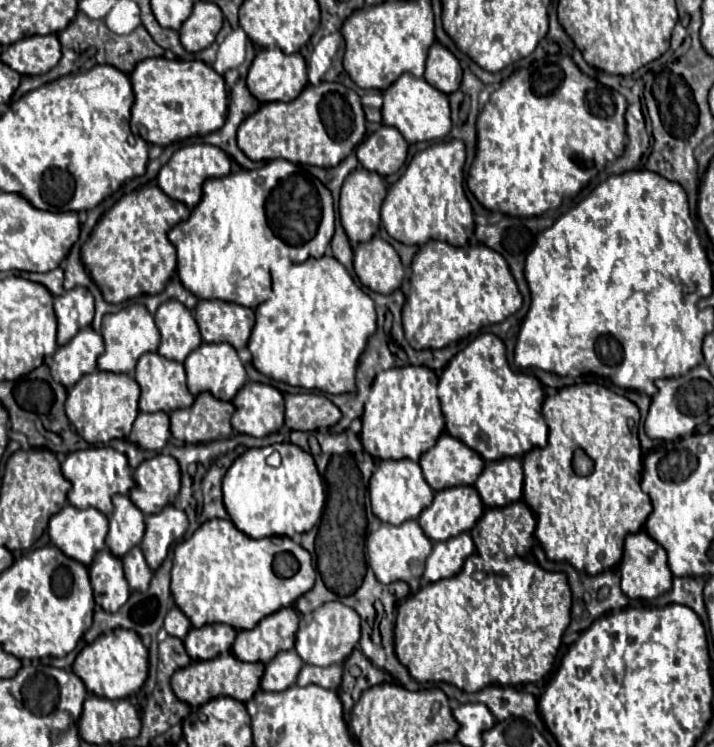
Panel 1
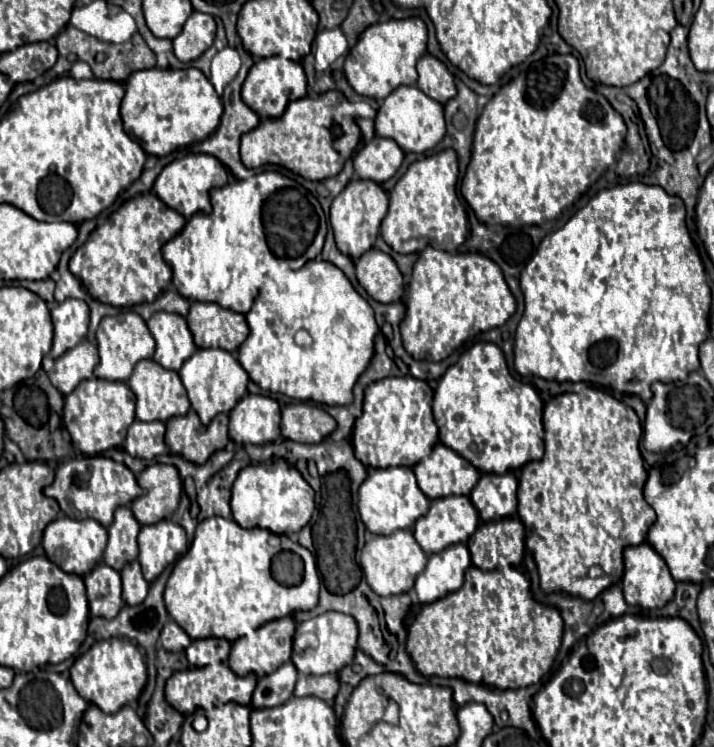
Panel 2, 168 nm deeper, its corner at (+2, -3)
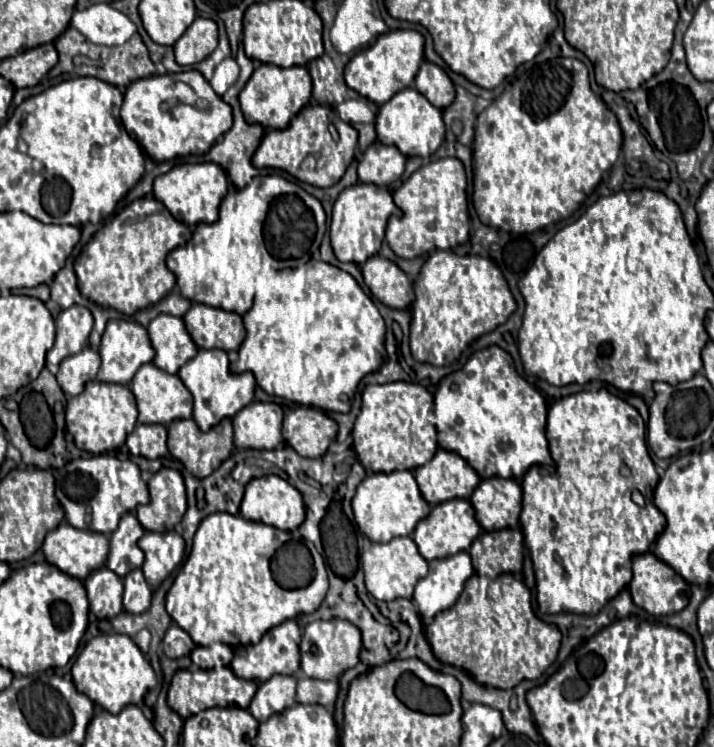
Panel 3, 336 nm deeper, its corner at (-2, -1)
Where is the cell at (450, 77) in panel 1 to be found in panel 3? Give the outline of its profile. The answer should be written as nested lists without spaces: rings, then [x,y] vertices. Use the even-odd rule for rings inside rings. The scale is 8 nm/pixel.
[[[423,61],[423,65],[419,67],[415,89],[425,95],[427,101],[437,109],[445,109],[455,99],[455,89],[447,73],[429,61]]]

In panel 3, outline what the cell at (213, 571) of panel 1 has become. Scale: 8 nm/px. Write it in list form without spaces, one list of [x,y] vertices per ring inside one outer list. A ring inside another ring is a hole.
[[[229,513],[207,515],[195,533],[193,547],[187,561],[183,563],[171,589],[167,591],[167,613],[183,631],[191,635],[195,645],[225,643],[231,647],[259,643],[261,637],[271,627],[287,619],[297,619],[299,615],[313,613],[323,603],[329,587],[326,562],[312,543],[306,542],[307,547],[305,547],[303,541],[285,543],[287,539],[289,539],[289,531],[279,531],[265,523],[247,521],[241,515],[229,515]]]

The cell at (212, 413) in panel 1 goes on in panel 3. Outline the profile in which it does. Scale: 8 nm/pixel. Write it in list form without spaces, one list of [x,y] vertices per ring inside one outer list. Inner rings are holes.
[[[179,419],[179,421],[173,421],[169,427],[169,437],[167,437],[167,447],[169,447],[169,453],[179,459],[185,469],[197,477],[197,479],[205,479],[207,475],[211,475],[233,451],[233,427],[231,427],[231,421],[229,419],[223,419],[219,425],[215,425],[211,431],[203,433],[193,419]]]

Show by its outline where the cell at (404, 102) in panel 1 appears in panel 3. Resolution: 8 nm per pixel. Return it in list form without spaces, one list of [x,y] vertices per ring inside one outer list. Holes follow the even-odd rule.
[[[403,89],[393,99],[379,107],[375,119],[377,139],[385,145],[395,145],[405,157],[429,157],[437,151],[445,137],[445,125],[441,111],[433,107],[417,89]]]

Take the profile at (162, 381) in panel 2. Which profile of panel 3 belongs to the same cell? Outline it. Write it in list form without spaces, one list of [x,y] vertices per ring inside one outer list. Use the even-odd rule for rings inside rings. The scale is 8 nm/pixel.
[[[153,363],[139,367],[139,371],[133,377],[131,391],[133,391],[135,401],[137,401],[137,409],[139,409],[137,421],[139,423],[169,425],[175,419],[189,419],[193,413],[193,395],[187,391],[183,381],[177,375],[169,375],[169,373],[161,371]]]

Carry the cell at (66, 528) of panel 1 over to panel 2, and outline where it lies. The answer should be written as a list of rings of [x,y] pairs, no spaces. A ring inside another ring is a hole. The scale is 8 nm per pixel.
[[[59,517],[51,521],[43,533],[43,547],[49,561],[59,565],[67,573],[77,573],[77,575],[89,573],[89,569],[93,569],[93,565],[101,561],[105,543],[107,543],[107,529],[95,519],[75,521],[71,517]]]

